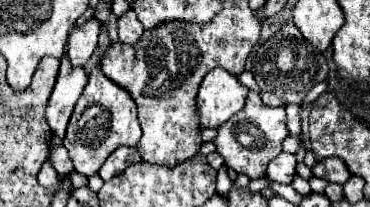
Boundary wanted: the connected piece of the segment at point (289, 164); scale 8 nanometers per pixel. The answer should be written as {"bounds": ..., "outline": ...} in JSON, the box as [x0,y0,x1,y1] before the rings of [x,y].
{"bounds":[267,152,295,184],"outline":[[[281,152],[277,158],[273,158],[267,166],[267,178],[281,182],[281,184],[289,184],[291,176],[295,174],[295,156]]]}

